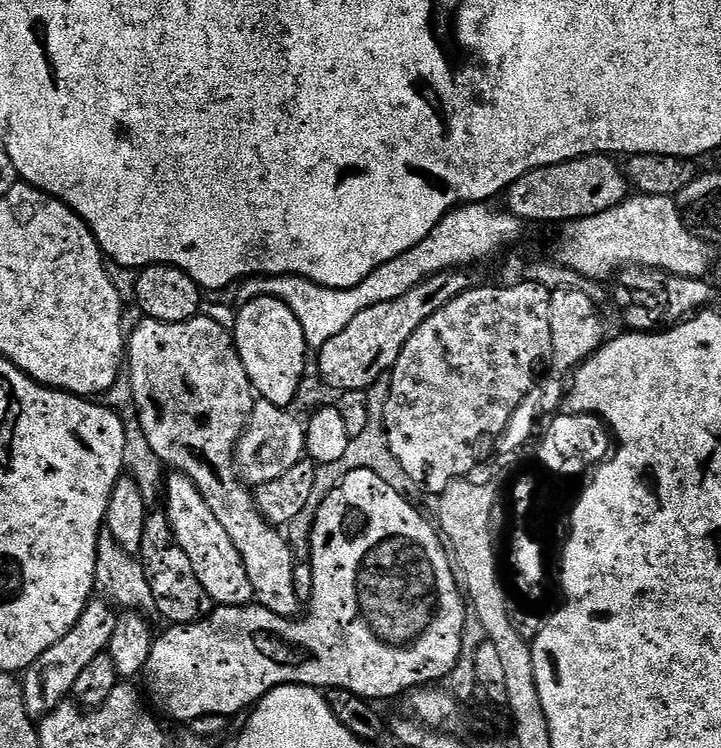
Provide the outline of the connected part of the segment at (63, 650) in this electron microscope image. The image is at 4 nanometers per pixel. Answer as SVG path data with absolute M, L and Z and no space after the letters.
M93 598L82 610L78 622L50 650L46 650L22 673L25 706L33 718L43 718L72 696L74 681L91 659L105 655L114 634L117 613L104 598Z

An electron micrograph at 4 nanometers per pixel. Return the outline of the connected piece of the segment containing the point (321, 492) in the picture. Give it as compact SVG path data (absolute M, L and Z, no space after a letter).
M386 371L378 377L378 381L371 384L366 390L369 422L366 430L362 434L349 439L346 451L342 454L342 458L337 458L334 462L326 462L317 467L314 474L314 486L310 493L310 498L306 501L306 510L299 512L286 525L286 539L292 558L296 564L307 564L312 559L312 527L316 521L316 512L322 506L322 502L330 494L330 490L334 490L340 484L342 478L346 478L346 474L350 474L354 470L362 470L368 468L374 474L378 474L378 478L382 478L382 482L386 482L386 486L394 486L394 490L398 490L398 494L402 494L407 500L416 502L421 499L422 493L419 486L414 482L410 482L410 474L406 474L406 470L402 470L402 462L398 462L398 458L394 458L394 454L390 454L390 446L386 438L386 430L384 429L385 404L386 398L390 394L390 385L393 381L391 371Z

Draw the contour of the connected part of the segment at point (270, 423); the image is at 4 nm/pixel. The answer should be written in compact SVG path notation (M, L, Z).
M257 399L252 406L252 413L248 425L240 435L236 444L235 471L241 480L249 486L274 482L274 478L286 474L290 466L299 460L305 459L304 430L305 425L300 424L291 416L287 407L272 405L264 399Z

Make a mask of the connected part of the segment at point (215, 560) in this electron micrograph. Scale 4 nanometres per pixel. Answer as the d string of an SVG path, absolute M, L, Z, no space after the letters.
M177 471L171 475L164 484L163 507L168 513L168 521L178 546L186 550L190 566L194 566L194 574L198 574L198 582L206 586L206 594L210 594L213 605L238 608L253 603L250 577L246 575L246 566L242 566L238 550L234 550L234 542L230 542L230 534L226 534L218 518L214 518L210 506L206 506L206 498L202 498L192 479Z

